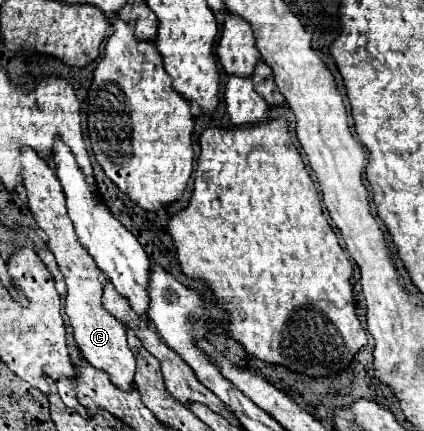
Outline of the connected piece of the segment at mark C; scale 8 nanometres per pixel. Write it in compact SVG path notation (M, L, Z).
M21 147L21 165L23 165L23 187L25 187L25 193L29 199L29 209L35 217L39 229L45 231L47 245L53 251L59 271L67 283L65 311L67 311L71 327L73 327L75 343L77 343L81 355L93 367L107 371L111 381L117 387L127 389L135 375L135 357L127 345L125 329L121 327L121 323L117 323L117 319L113 319L113 315L109 315L109 311L105 311L105 307L101 303L103 277L101 277L97 265L93 263L93 259L89 257L89 253L85 253L85 247L81 247L77 233L73 231L73 221L67 215L65 195L59 185L59 179L51 171L47 161L43 157L39 157L37 151L33 151L33 147Z

